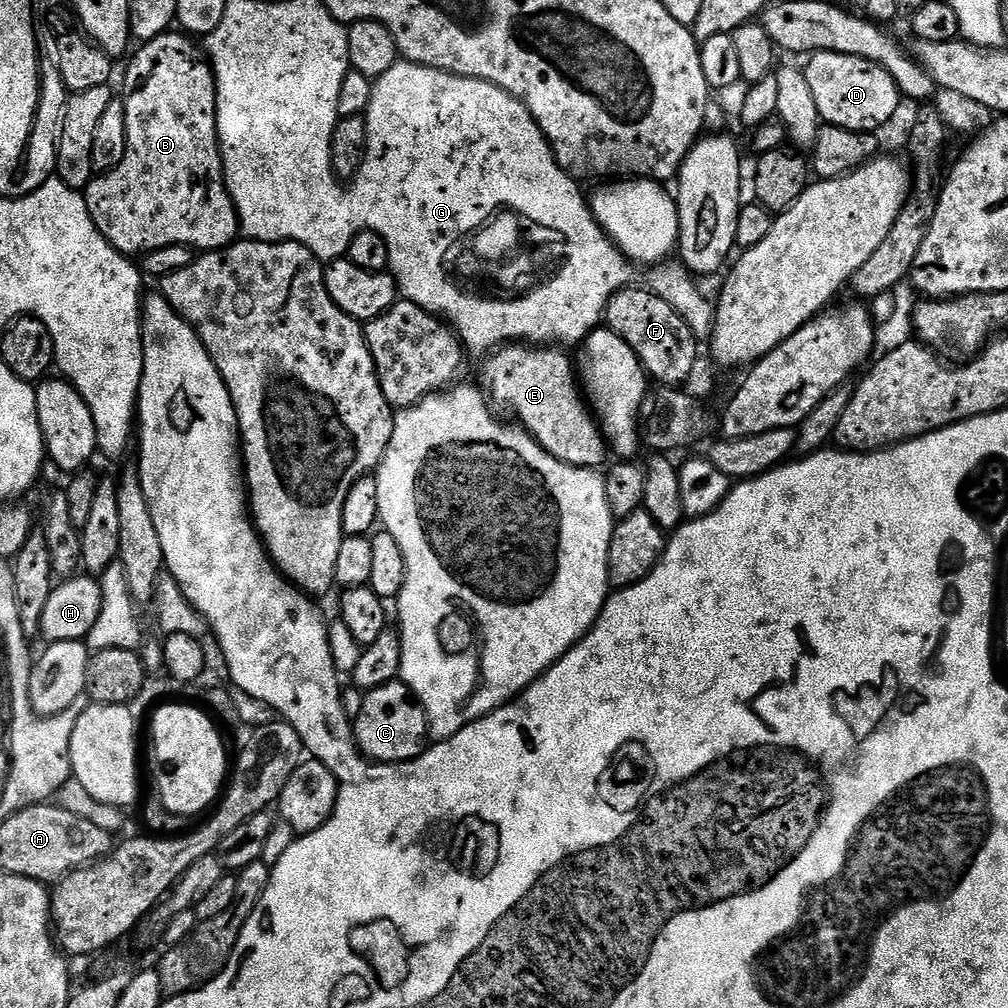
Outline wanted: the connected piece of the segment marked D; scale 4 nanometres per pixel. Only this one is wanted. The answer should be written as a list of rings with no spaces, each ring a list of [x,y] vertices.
[[[813,52],[803,65],[806,82],[814,94],[818,114],[824,124],[833,124],[851,132],[876,133],[880,126],[894,118],[902,107],[900,87],[882,66],[866,58],[854,58],[837,52]]]

